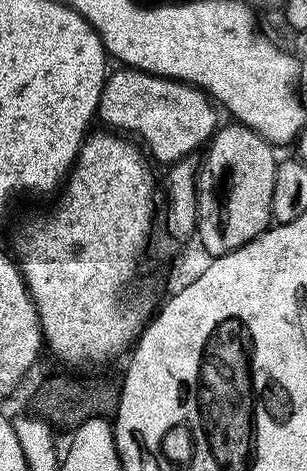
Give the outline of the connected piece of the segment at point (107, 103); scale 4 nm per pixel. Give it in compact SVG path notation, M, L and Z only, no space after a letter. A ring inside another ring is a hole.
M120 66L117 69L104 81L99 119L110 119L112 112L125 112L132 116L132 128L144 139L143 147L153 161L161 160L164 166L171 166L177 160L193 155L197 151L195 148L203 149L212 139L218 128L217 109L203 88L179 80L165 80L162 76L151 76L149 72L140 72L137 68Z

